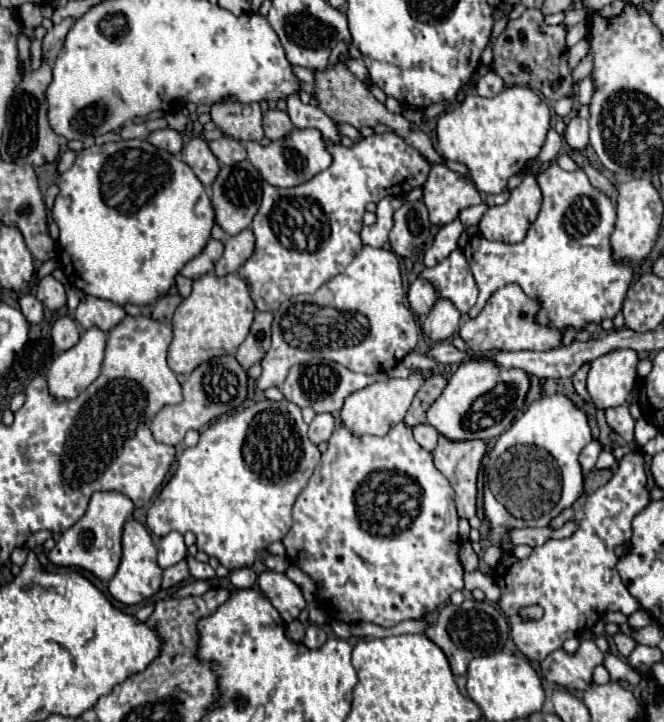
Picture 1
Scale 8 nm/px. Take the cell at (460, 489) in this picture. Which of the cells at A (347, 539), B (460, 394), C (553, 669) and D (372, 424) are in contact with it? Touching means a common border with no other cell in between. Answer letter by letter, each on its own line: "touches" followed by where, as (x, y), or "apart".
A: touches (448, 482)
B: touches (462, 439)
C: apart
D: apart

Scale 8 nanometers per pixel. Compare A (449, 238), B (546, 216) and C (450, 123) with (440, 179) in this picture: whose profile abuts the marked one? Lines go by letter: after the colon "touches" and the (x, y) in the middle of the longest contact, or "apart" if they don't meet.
A: touches (449, 222)
B: apart
C: touches (475, 186)

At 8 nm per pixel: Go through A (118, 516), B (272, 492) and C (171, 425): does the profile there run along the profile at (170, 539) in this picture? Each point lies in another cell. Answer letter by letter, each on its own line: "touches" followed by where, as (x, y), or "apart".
A: apart
B: touches (170, 532)
C: apart

